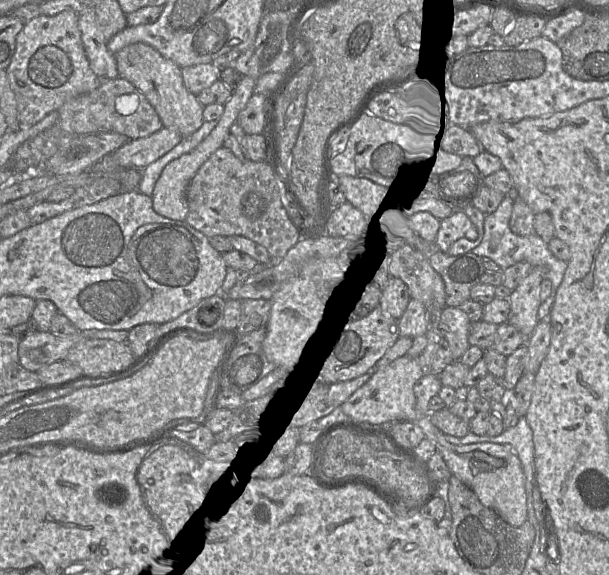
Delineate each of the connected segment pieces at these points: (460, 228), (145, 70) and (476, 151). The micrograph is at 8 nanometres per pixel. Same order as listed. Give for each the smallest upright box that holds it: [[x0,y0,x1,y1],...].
[[434,210,477,252],[115,43,203,137],[436,125,484,158]]

